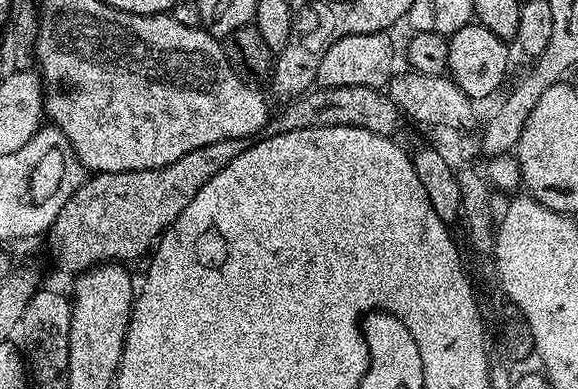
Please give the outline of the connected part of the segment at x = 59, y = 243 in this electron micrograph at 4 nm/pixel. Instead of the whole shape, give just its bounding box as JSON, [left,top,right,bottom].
[47,138,248,274]

